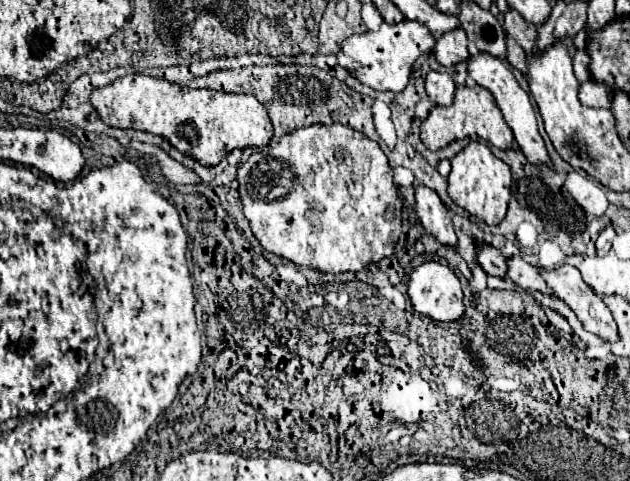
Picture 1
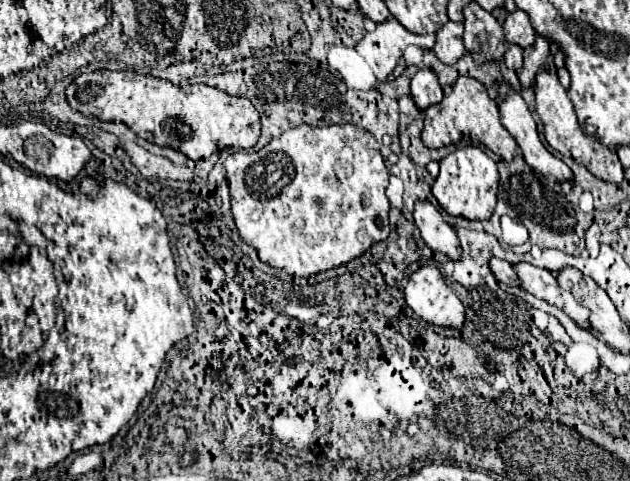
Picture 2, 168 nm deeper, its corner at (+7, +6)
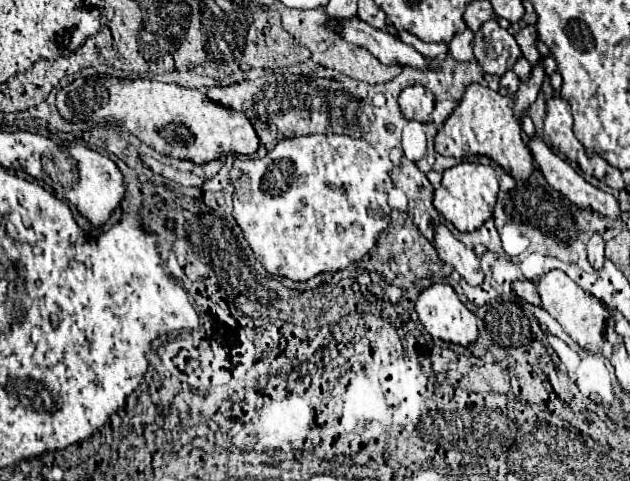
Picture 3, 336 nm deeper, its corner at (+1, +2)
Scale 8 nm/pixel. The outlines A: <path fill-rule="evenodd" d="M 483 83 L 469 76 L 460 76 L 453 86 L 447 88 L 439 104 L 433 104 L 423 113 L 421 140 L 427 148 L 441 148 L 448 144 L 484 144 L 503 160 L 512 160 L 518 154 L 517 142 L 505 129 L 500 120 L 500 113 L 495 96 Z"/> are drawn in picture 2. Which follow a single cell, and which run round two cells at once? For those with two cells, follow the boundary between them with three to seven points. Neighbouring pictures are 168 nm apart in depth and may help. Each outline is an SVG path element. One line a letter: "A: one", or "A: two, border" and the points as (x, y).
A: one

